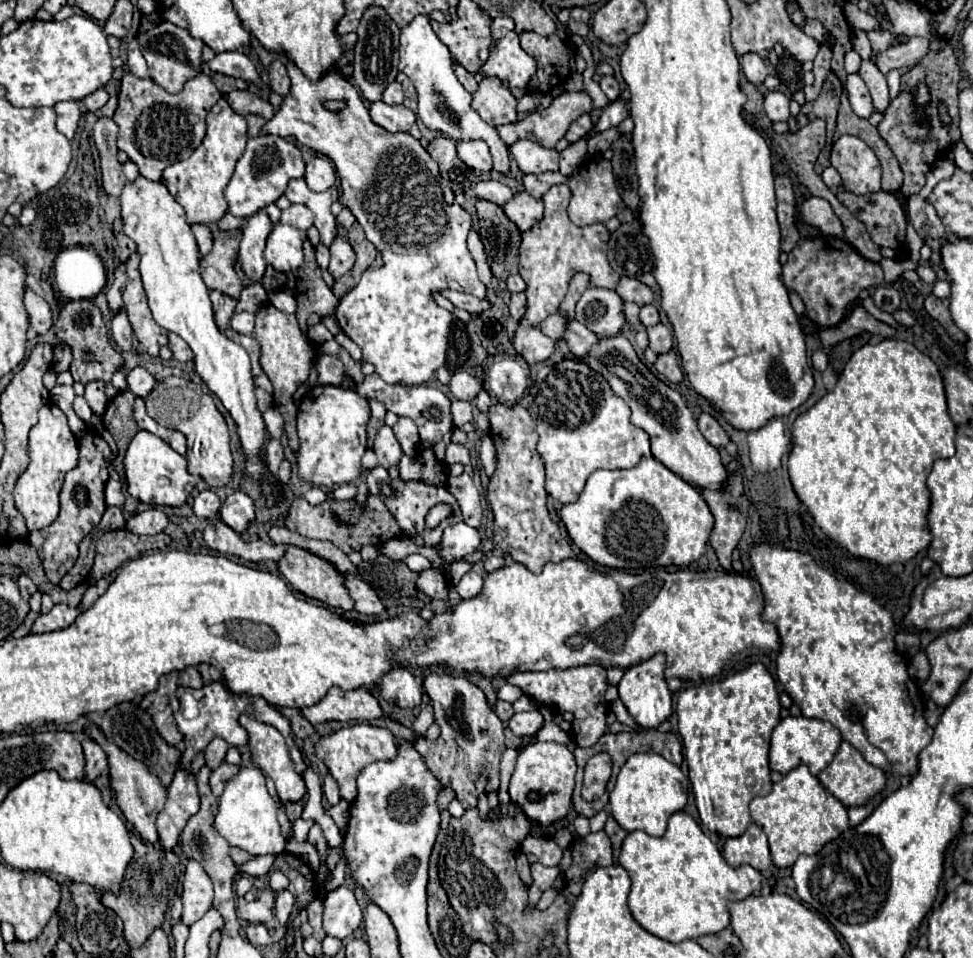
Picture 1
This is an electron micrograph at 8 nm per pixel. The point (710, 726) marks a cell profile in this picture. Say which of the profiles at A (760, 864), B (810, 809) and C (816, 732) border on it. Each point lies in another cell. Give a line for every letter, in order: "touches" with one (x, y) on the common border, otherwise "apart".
A: touches (739, 834)
B: touches (753, 798)
C: touches (769, 745)

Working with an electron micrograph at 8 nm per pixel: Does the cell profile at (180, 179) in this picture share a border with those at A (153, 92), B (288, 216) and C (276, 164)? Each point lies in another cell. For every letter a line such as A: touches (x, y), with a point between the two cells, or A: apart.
A: touches (200, 143)
B: apart
C: touches (232, 175)

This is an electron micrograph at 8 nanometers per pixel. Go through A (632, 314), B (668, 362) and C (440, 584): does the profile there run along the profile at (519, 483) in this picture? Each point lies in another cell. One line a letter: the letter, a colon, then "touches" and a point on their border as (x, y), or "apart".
A: apart
B: apart
C: apart

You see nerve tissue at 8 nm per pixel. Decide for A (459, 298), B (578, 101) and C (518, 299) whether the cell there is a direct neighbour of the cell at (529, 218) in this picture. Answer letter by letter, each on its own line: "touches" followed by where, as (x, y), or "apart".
A: apart
B: apart
C: apart

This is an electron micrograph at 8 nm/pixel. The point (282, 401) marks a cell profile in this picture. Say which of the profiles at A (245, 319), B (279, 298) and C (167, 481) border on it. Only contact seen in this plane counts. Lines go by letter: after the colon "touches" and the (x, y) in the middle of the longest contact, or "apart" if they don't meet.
A: touches (253, 324)
B: touches (278, 308)
C: apart

